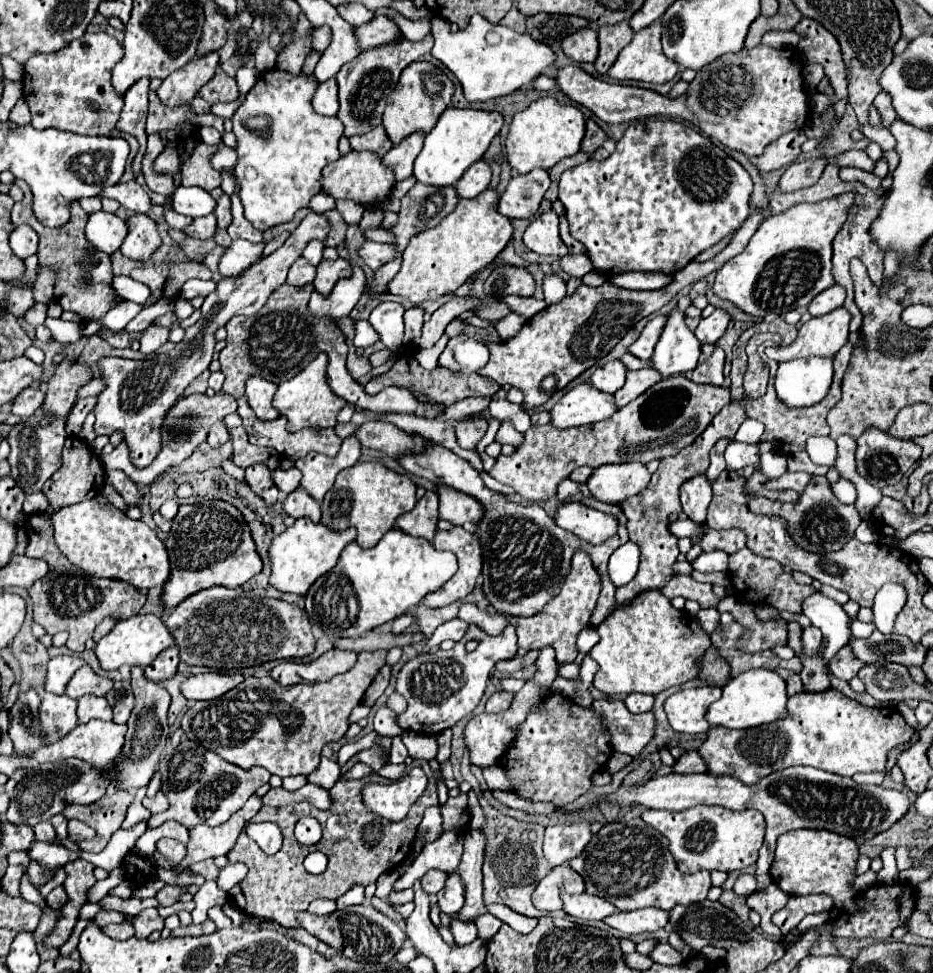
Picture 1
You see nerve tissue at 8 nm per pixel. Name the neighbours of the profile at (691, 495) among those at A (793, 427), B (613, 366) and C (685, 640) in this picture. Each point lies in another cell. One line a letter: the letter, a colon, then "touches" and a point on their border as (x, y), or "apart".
A: apart
B: apart
C: apart

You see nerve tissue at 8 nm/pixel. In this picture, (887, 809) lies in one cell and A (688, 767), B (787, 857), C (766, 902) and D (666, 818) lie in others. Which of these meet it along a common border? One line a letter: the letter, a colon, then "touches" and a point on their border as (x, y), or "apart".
A: touches (689, 773)
B: touches (806, 828)
C: touches (764, 889)
D: touches (727, 809)

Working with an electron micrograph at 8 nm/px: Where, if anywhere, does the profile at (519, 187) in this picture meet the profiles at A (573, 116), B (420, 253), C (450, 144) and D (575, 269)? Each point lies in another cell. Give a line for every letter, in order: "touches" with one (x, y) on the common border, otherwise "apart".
A: touches (532, 171)
B: touches (498, 211)
C: apart
D: apart

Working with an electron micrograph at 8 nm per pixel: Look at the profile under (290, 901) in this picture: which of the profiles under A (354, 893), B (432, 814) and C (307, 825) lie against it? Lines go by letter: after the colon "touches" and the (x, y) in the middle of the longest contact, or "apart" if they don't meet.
A: touches (349, 889)
B: touches (417, 831)
C: touches (297, 839)

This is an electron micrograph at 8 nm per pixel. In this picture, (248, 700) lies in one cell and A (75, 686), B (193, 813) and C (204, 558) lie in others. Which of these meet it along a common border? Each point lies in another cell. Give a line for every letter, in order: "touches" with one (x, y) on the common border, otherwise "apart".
A: apart
B: touches (226, 759)
C: apart

